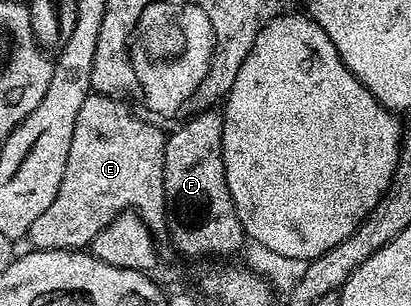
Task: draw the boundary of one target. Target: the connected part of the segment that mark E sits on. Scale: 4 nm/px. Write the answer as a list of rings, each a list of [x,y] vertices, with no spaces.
[[[90,92],[87,100],[83,100],[83,108],[79,108],[79,116],[75,119],[71,152],[67,152],[67,168],[63,168],[59,192],[55,192],[55,200],[51,200],[51,205],[29,229],[27,242],[30,242],[28,245],[32,249],[84,251],[91,246],[99,232],[125,211],[136,211],[153,232],[166,229],[163,176],[166,131],[149,122],[148,117],[140,113],[132,114],[124,104],[116,97],[96,92]]]

